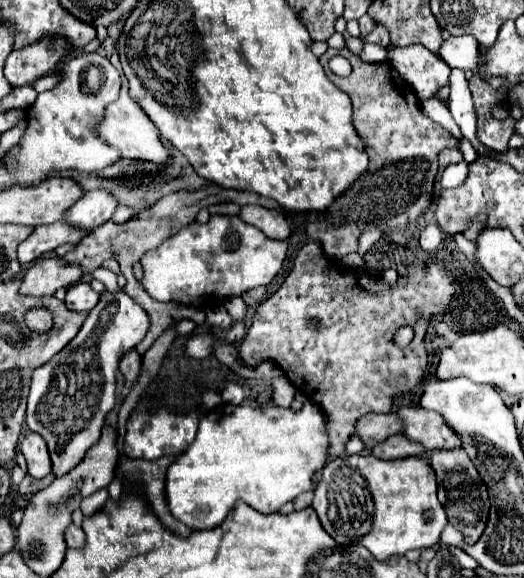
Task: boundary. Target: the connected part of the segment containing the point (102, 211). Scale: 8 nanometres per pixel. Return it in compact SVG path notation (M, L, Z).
M94 189L94 191L88 191L74 207L70 207L64 219L68 223L74 223L80 229L92 231L104 225L106 221L110 221L116 207L118 207L118 201L110 191Z

